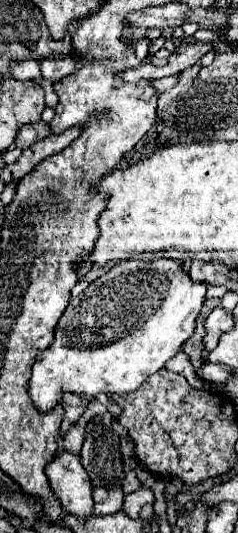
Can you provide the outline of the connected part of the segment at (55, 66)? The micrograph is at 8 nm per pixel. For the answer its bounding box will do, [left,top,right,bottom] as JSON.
[39,57,81,81]

